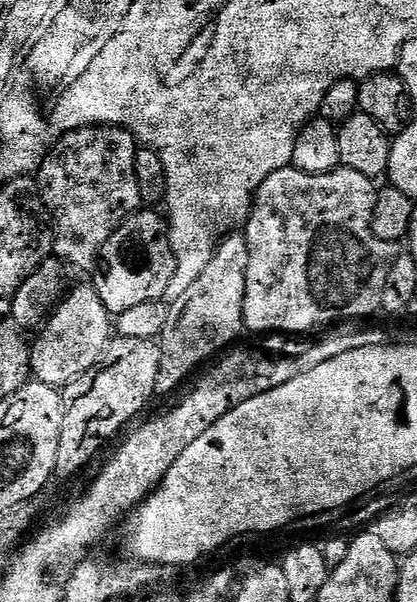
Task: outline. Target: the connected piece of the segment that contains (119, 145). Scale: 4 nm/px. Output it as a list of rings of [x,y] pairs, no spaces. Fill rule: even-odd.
[[[87,126],[57,137],[41,157],[36,168],[36,196],[44,212],[46,207],[50,215],[50,224],[54,227],[53,255],[63,265],[75,264],[78,268],[89,269],[97,261],[98,251],[104,242],[108,242],[108,234],[112,234],[119,220],[123,220],[129,213],[139,211],[143,198],[138,193],[134,178],[135,151],[136,141],[125,128]]]

